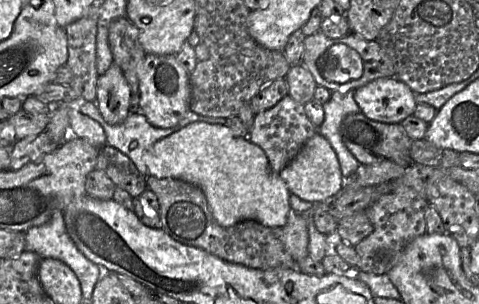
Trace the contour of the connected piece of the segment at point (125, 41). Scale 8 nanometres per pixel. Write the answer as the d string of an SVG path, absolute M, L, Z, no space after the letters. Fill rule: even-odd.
M126 17L117 18L109 26L108 42L113 62L121 68L132 93L139 95L138 72L146 52L139 41L138 29Z

